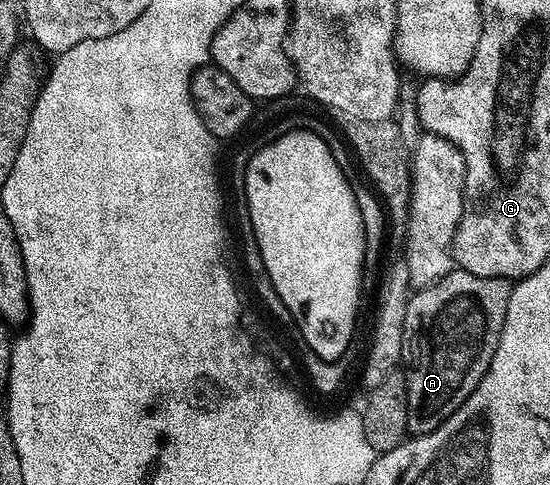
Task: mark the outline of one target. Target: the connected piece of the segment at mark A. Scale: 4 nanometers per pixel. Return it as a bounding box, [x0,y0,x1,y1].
[402,267,511,437]

